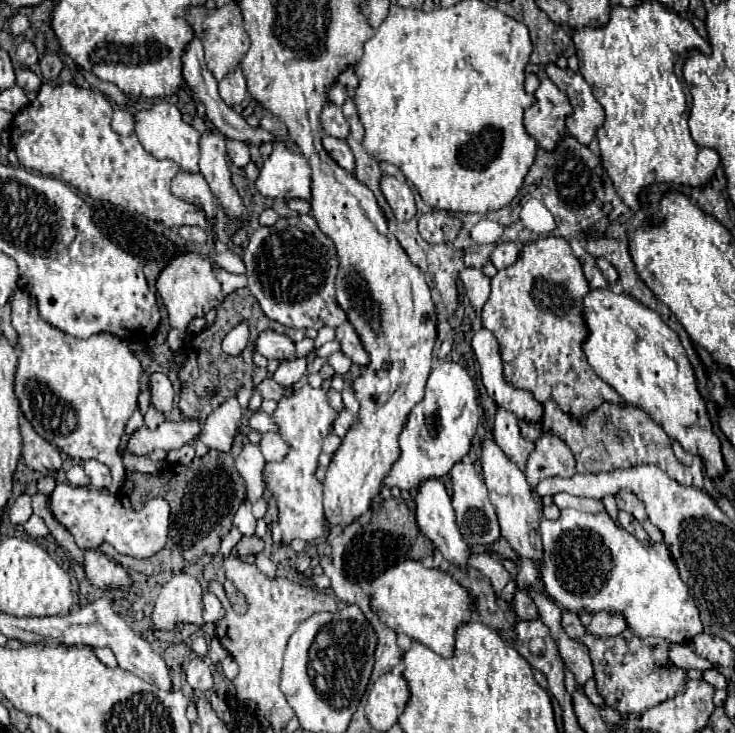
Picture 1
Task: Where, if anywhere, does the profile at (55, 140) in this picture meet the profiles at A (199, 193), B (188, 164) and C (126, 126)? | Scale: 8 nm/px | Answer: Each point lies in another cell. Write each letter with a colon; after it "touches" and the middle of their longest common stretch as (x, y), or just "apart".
A: touches (185, 199)
B: touches (153, 155)
C: touches (114, 130)

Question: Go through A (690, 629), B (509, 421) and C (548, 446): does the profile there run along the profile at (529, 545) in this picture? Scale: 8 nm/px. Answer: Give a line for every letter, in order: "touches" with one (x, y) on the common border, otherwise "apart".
A: touches (541, 542)
B: touches (507, 457)
C: touches (526, 480)

